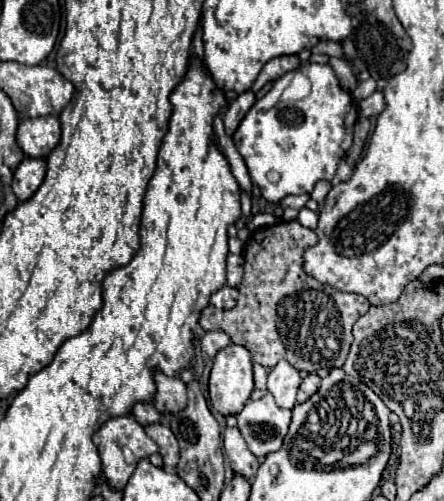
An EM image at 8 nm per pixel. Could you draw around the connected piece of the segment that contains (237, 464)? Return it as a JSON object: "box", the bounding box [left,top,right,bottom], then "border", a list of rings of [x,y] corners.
{"box":[225,428,259,480],"border":[[[237,428],[225,430],[225,454],[231,462],[231,470],[247,480],[251,480],[257,474],[259,462],[251,454],[251,450],[245,446],[245,440],[241,438],[241,432]]]}

